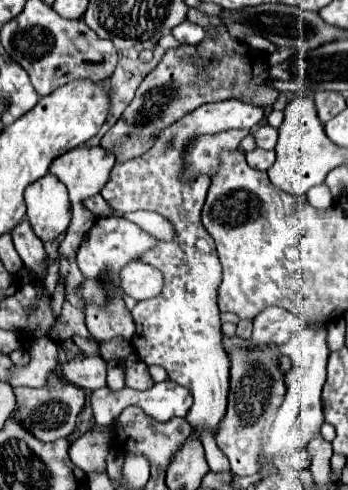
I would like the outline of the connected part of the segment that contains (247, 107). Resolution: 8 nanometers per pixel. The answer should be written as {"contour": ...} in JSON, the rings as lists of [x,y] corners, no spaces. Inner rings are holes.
{"contour":[[[225,99],[225,101],[201,105],[201,109],[195,109],[193,113],[187,113],[187,117],[183,117],[181,121],[169,125],[169,129],[165,129],[165,133],[161,133],[161,137],[157,137],[153,149],[149,149],[149,153],[145,153],[145,157],[139,157],[137,161],[115,165],[107,185],[101,191],[105,201],[117,213],[127,213],[127,211],[137,211],[137,209],[155,211],[155,213],[165,215],[177,231],[177,239],[173,243],[159,241],[159,245],[155,245],[151,249],[151,253],[145,253],[145,257],[141,257],[141,261],[151,263],[151,265],[155,265],[157,269],[163,271],[165,287],[155,299],[139,301],[133,307],[131,315],[135,319],[137,333],[131,339],[131,343],[133,343],[133,347],[135,347],[135,351],[137,351],[137,355],[141,357],[143,363],[161,365],[169,373],[169,381],[173,381],[173,383],[177,383],[177,385],[191,391],[193,407],[187,415],[187,421],[193,427],[193,435],[191,435],[193,439],[201,439],[201,435],[207,433],[207,431],[215,437],[217,431],[219,431],[221,421],[225,419],[227,391],[229,391],[229,357],[227,357],[227,353],[223,349],[223,343],[221,343],[221,319],[219,319],[219,307],[217,307],[217,287],[221,283],[221,263],[217,259],[215,241],[201,223],[201,207],[205,203],[205,195],[207,195],[211,179],[201,175],[191,185],[183,185],[179,181],[179,171],[181,171],[181,165],[183,165],[183,147],[195,135],[219,133],[219,131],[227,131],[227,129],[233,129],[233,127],[253,129],[255,125],[259,125],[263,115],[265,115],[263,107],[257,107],[257,105],[239,101],[239,99]]]}

